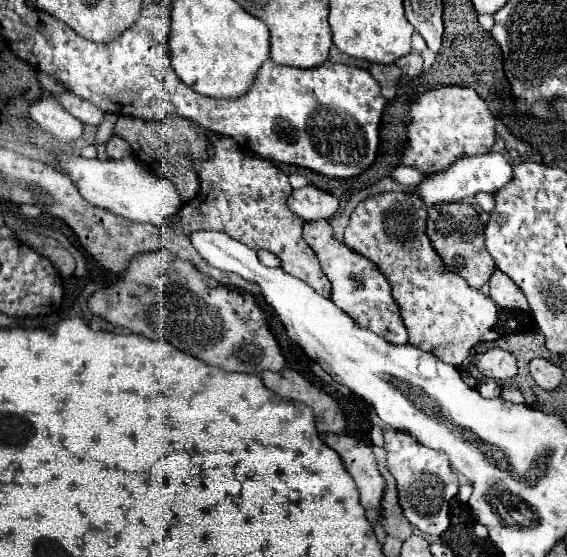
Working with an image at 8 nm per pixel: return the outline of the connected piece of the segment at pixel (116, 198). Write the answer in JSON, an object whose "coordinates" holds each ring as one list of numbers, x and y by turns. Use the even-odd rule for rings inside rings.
{"coordinates":[[59,153,57,155,61,167,67,171,79,193,93,205,99,205,115,215,121,215,129,221,137,223,151,223,155,227,169,227,173,229,175,217,183,205,177,187,169,179,161,179,149,171,145,165,129,155,125,159,85,159,81,155]]}

